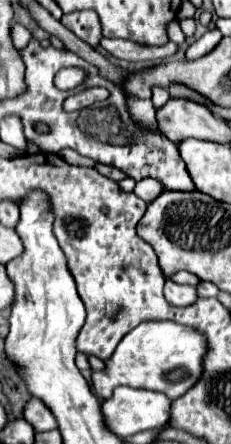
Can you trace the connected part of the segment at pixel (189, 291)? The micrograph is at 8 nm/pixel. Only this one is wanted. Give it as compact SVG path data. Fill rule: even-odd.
M166 280L164 296L172 306L190 306L198 298L194 286L180 286L180 284L174 284L172 280Z

